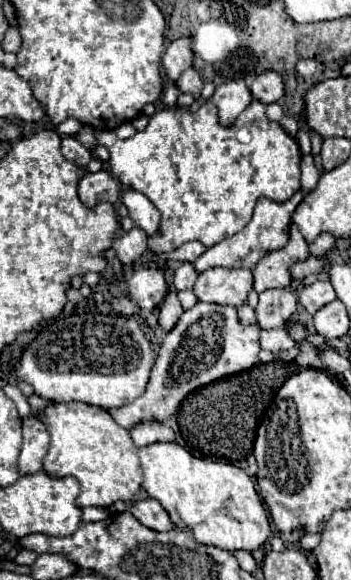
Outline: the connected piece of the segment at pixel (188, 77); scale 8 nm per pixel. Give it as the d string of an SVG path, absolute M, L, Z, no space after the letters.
M189 67L187 71L183 71L183 75L179 77L179 81L175 83L183 93L189 93L189 95L193 95L193 99L197 101L199 97L201 97L201 89L203 89L203 81L201 81L201 77L199 77L199 73L193 69L193 67Z

